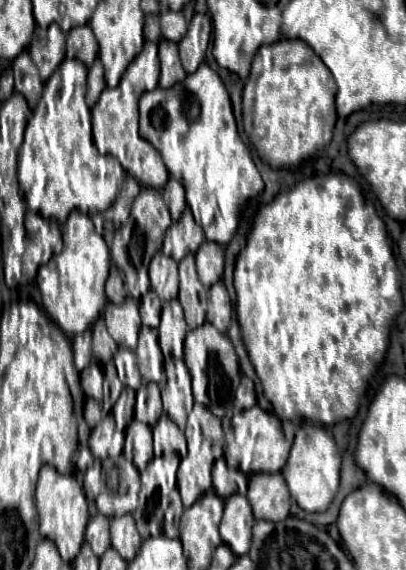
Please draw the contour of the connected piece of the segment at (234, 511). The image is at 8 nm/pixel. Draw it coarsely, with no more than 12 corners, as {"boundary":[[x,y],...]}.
{"boundary":[[241,494],[225,500],[223,542],[247,554],[255,518]]}

